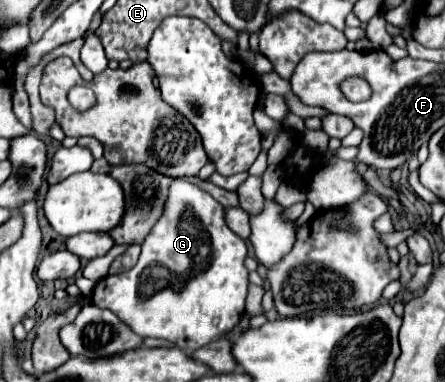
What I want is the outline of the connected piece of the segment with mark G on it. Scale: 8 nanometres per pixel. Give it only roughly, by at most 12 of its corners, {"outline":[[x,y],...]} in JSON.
{"outline":[[176,177],[90,303],[186,353],[242,319],[248,249]]}

